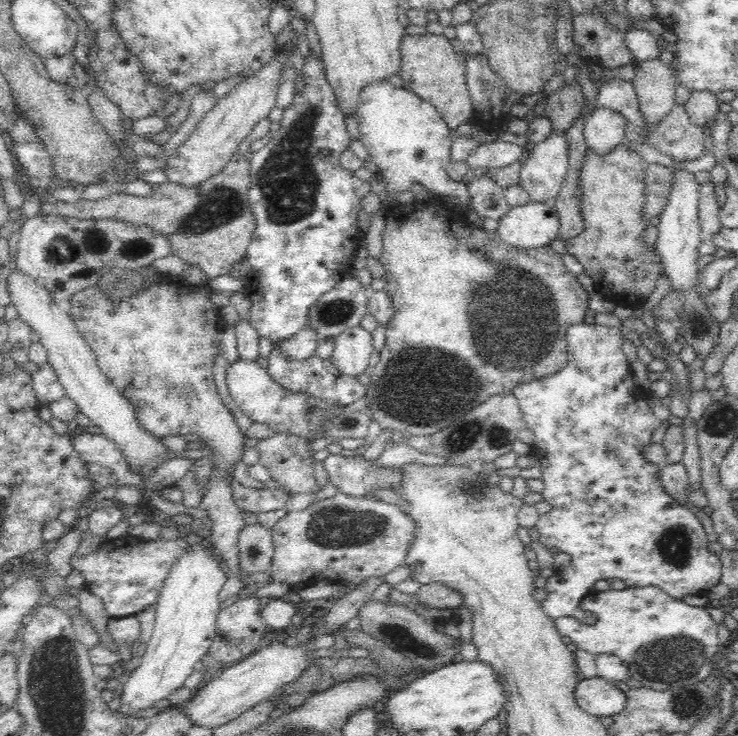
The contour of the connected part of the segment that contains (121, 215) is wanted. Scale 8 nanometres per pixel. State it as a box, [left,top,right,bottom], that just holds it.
[38,151,256,279]

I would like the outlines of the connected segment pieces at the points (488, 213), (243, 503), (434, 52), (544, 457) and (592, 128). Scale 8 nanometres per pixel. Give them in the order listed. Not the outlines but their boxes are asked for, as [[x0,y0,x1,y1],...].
[[466,175,508,220],[232,480,288,515],[399,33,473,132],[513,324,722,625],[583,106,627,155]]

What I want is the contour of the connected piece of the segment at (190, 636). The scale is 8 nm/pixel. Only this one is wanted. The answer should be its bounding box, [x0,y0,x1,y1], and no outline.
[118,544,228,717]

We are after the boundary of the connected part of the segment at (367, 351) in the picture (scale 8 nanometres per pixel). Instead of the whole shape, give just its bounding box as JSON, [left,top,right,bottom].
[331,326,374,377]

